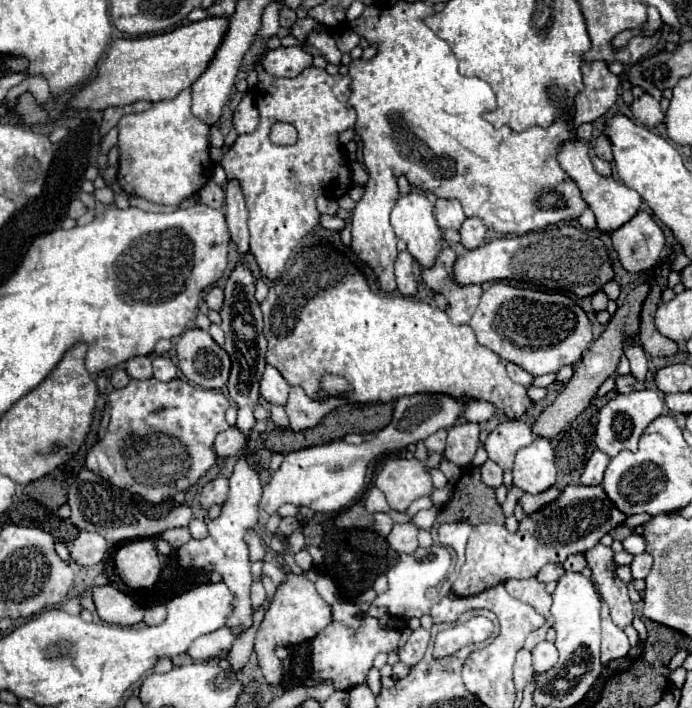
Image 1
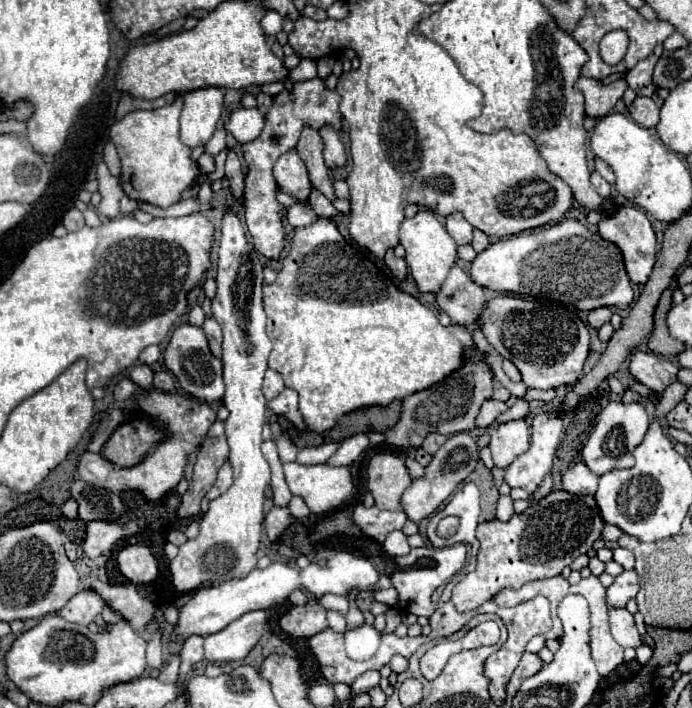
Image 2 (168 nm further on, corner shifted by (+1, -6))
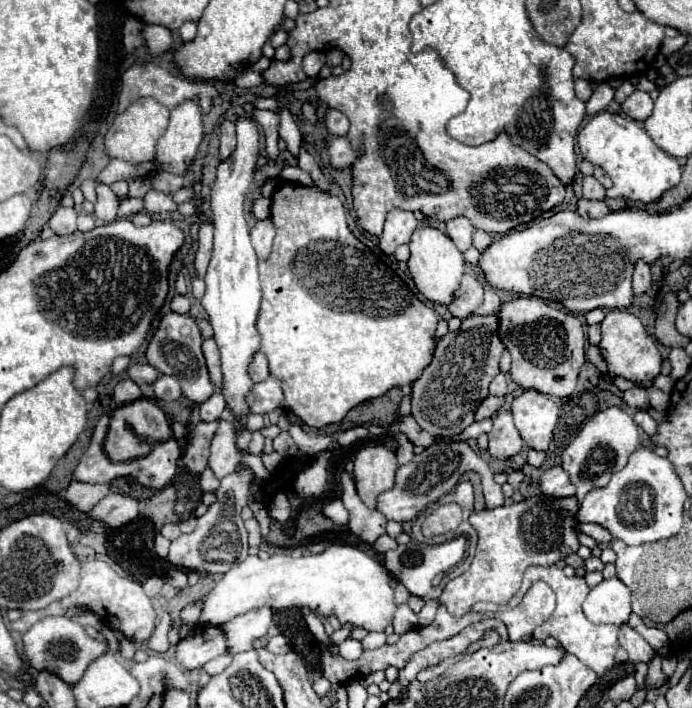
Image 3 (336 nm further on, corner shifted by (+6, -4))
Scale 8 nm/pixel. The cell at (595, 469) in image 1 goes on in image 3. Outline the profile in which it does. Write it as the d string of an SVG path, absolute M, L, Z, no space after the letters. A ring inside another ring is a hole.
M552 466L550 470L546 470L540 478L540 488L550 498L564 498L576 494L576 486L570 482L570 476L562 466Z

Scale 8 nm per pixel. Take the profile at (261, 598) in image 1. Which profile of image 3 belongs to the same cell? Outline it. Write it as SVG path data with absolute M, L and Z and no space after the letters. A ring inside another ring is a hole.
M258 608L250 610L238 618L232 618L230 622L222 624L226 650L230 654L238 654L244 650L252 650L256 640L262 640L272 624L272 610L270 608Z

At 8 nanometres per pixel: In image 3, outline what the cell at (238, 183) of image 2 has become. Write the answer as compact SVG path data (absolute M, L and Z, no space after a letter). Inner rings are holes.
M224 122L220 126L220 160L228 160L236 150L236 132L232 122Z

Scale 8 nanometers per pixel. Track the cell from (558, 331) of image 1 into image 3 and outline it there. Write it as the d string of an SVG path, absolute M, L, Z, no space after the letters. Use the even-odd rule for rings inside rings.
M518 296L500 306L498 336L512 354L510 376L518 386L560 398L574 392L580 368L586 360L586 338L582 322L576 316L548 306L542 298Z

